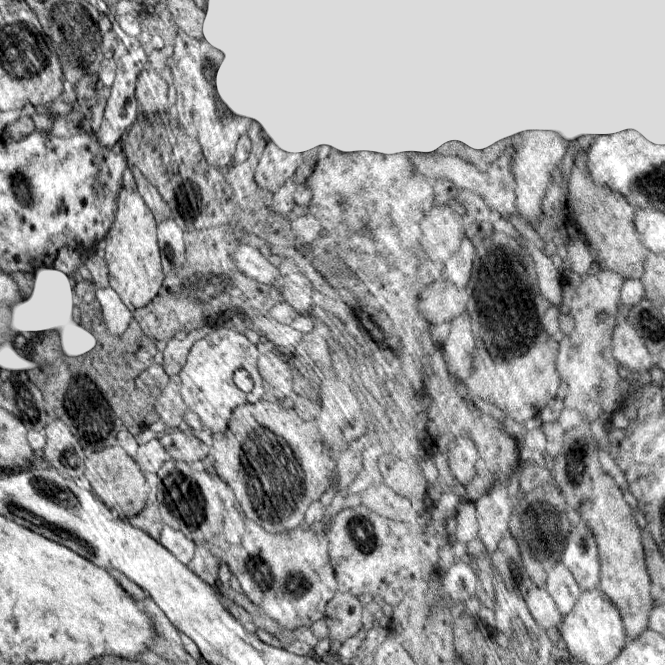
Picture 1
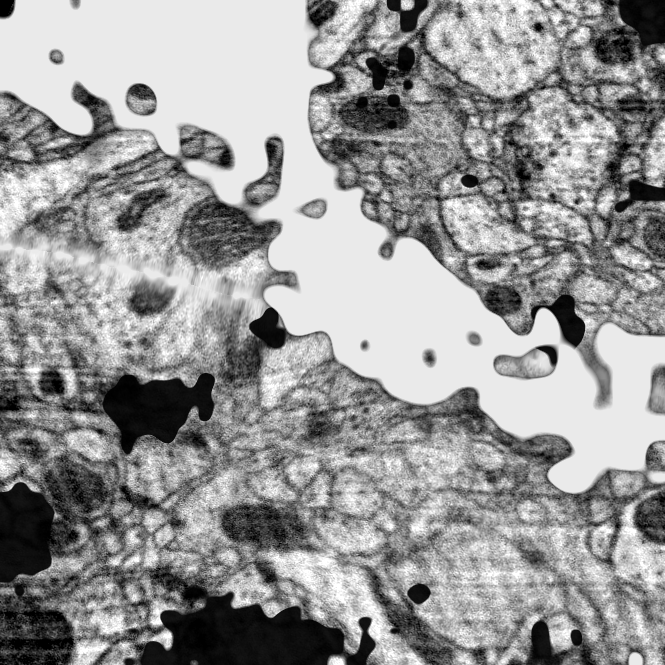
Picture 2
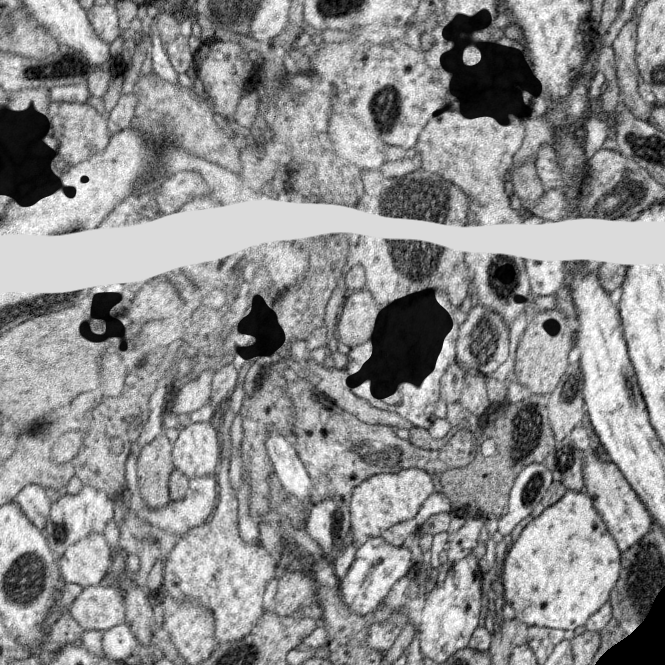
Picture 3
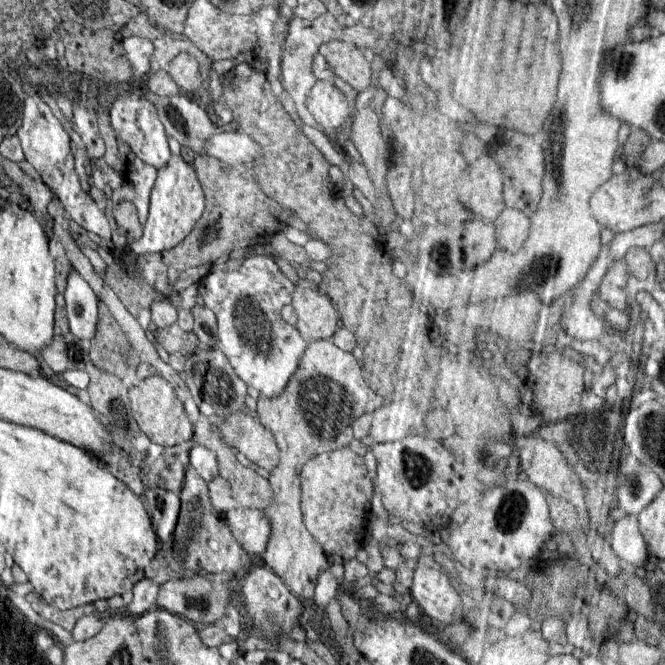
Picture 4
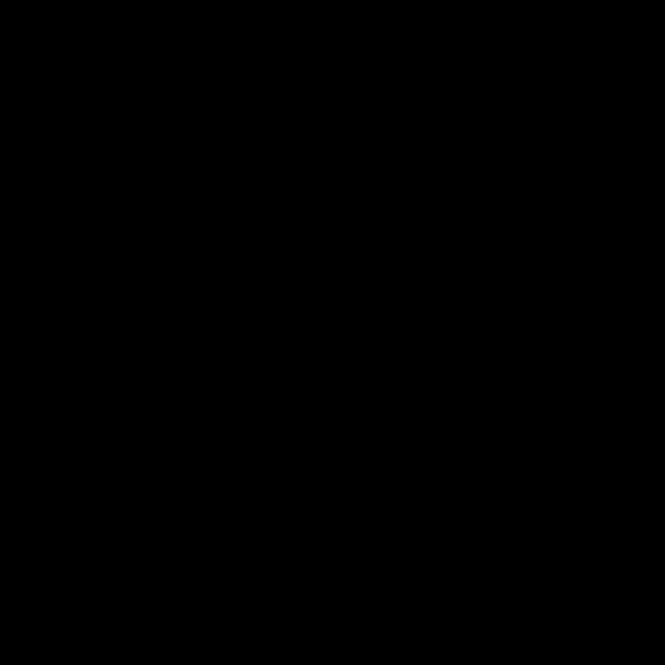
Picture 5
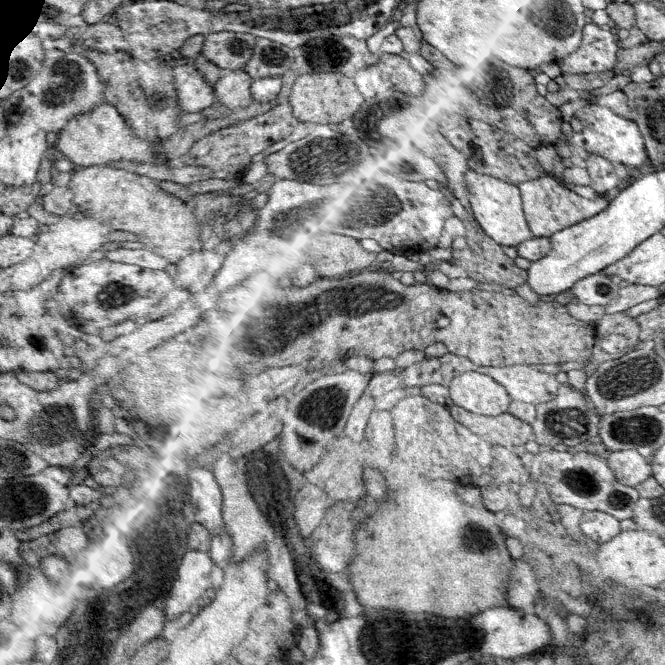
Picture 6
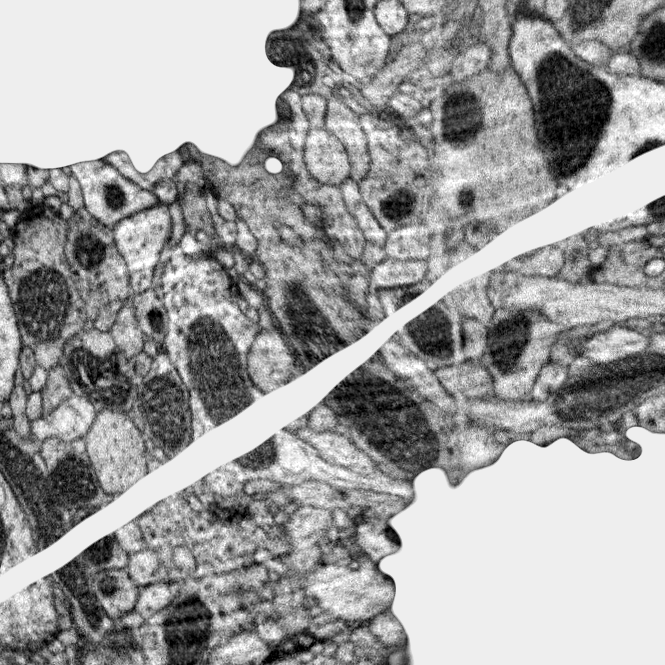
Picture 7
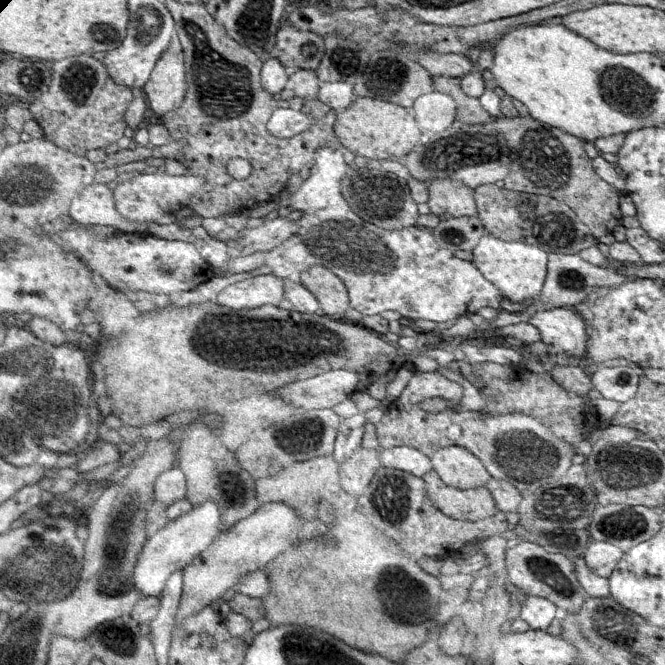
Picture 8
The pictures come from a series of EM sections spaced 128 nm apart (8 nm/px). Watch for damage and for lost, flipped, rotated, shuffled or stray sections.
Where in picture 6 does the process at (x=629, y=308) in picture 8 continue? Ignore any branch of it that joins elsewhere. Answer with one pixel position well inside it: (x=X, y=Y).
(x=652, y=264)

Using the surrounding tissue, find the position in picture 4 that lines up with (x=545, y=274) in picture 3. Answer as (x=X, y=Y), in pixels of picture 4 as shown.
(x=214, y=462)

